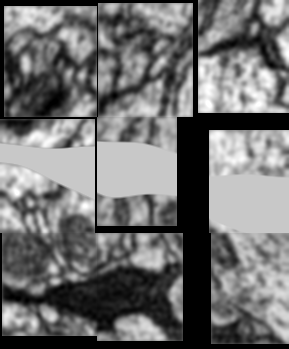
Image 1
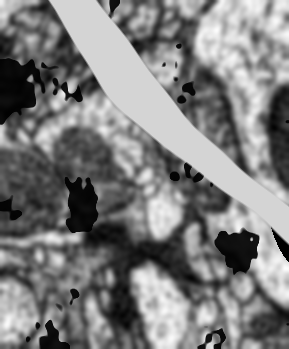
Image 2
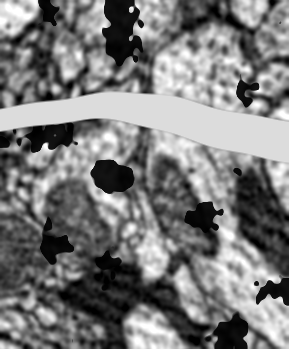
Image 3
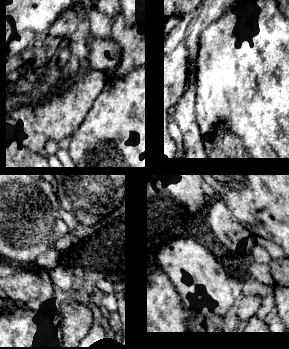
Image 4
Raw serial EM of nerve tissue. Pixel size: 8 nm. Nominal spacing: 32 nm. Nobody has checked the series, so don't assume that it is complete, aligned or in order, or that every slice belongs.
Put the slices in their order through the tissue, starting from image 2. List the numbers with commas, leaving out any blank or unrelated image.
2, 3, 4, 1

